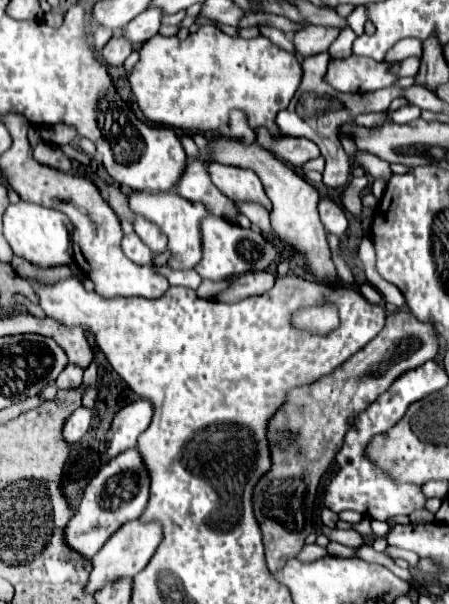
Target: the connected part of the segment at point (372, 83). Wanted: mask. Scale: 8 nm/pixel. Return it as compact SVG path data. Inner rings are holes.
M361 56L331 60L325 82L339 92L373 92L379 88L389 88L399 80L399 76L391 72L391 66L391 62L375 62Z

